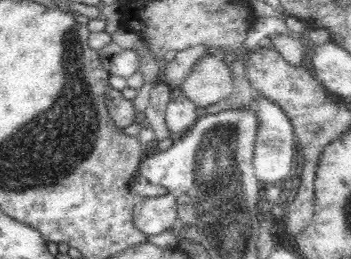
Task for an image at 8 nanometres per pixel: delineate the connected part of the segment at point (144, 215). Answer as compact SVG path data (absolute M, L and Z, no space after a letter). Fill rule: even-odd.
M169 192L159 198L140 198L133 210L134 226L145 235L159 235L174 227L177 198Z

